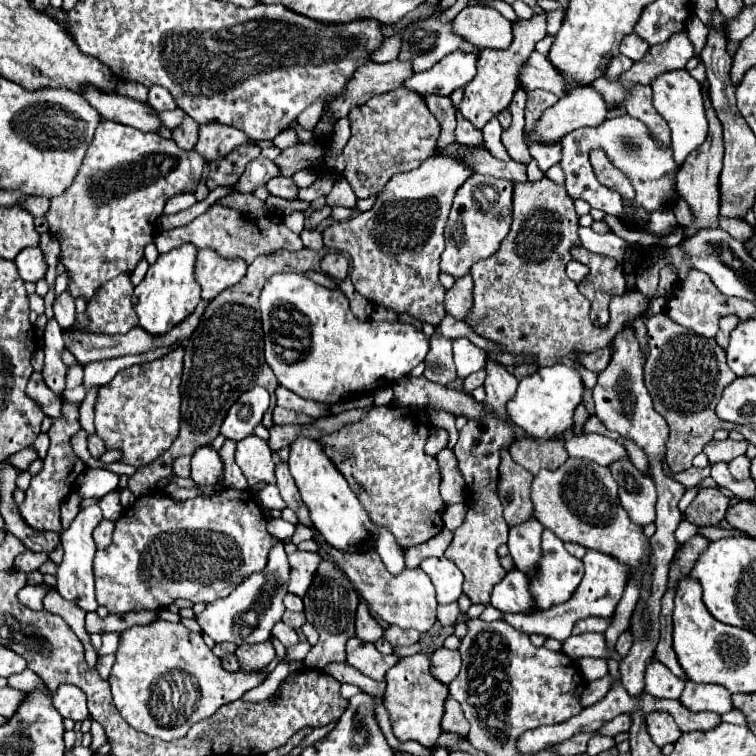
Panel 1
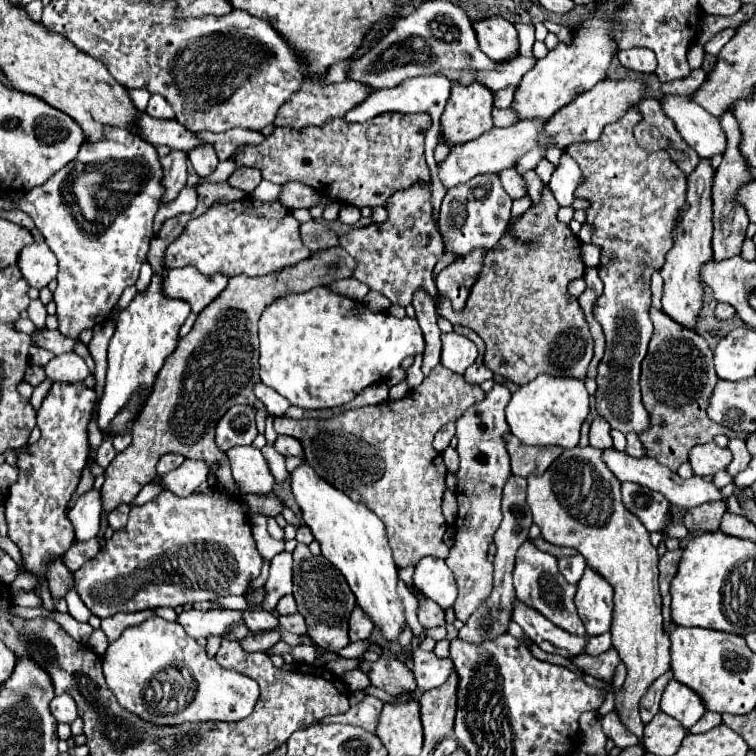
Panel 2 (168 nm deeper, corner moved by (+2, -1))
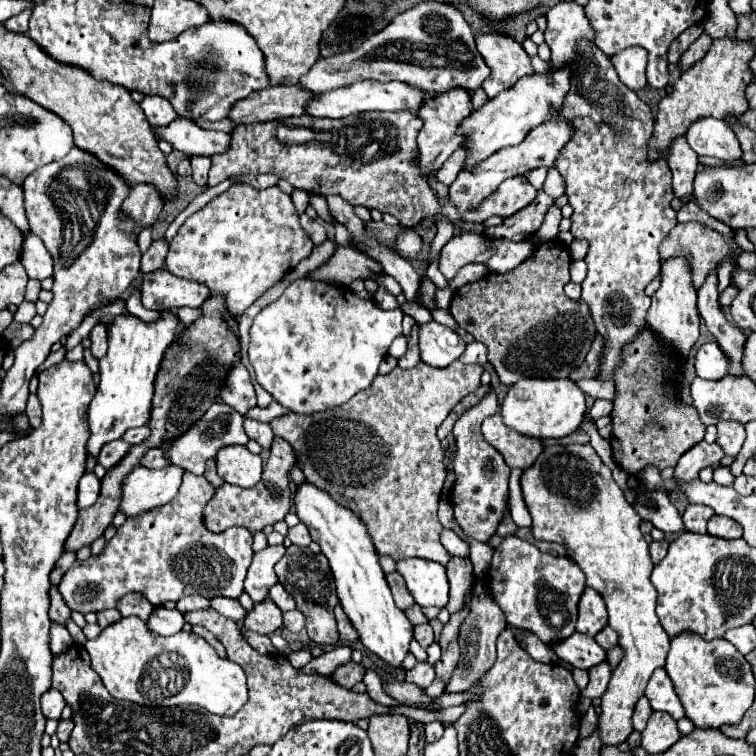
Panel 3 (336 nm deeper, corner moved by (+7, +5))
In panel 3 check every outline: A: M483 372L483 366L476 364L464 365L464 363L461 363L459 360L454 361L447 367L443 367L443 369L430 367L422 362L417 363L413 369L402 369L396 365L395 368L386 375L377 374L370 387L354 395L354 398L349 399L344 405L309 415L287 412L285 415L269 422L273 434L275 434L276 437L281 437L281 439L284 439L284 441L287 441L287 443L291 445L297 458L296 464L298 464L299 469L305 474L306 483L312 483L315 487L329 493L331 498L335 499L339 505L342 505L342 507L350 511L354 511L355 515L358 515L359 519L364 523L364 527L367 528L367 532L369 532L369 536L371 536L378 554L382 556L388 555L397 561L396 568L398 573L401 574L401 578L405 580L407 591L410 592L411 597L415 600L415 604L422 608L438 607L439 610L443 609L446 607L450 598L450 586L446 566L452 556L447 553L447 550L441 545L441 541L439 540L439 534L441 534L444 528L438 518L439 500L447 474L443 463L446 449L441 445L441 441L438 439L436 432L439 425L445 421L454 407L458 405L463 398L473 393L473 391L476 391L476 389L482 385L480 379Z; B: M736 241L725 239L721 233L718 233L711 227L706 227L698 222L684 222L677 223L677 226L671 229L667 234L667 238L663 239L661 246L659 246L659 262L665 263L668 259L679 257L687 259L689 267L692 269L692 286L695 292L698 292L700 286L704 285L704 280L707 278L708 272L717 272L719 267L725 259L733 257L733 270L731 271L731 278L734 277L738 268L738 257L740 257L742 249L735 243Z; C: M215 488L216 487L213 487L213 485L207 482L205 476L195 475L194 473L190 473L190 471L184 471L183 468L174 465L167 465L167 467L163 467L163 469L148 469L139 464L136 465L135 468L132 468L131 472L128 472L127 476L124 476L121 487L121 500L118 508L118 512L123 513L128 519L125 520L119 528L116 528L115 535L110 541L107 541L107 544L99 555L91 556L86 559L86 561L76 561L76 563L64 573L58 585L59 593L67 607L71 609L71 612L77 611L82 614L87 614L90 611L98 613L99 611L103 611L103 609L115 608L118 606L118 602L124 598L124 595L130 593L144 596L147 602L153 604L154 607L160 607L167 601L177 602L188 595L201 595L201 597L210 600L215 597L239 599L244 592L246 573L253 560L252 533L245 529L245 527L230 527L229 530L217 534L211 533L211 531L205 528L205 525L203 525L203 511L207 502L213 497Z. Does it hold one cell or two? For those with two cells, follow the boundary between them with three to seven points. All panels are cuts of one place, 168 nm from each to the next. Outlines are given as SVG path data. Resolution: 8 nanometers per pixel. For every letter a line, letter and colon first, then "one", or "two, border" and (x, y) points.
A: two, border (397, 562), (403, 558), (417, 556), (434, 560), (445, 566)
B: one
C: two, border (184, 471), (177, 493), (169, 502), (156, 506), (138, 516), (128, 518)

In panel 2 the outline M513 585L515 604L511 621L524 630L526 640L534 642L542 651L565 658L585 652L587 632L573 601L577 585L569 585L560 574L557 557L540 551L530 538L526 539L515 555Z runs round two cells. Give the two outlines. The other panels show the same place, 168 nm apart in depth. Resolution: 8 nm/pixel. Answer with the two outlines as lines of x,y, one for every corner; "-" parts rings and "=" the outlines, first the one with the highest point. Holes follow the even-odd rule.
530,538
526,539
516,552
513,585
515,598
520,599
525,605
537,609
537,612
552,621
553,625
564,629
567,633
572,633
572,635
587,636
573,601
577,585
569,585
565,581
563,575
560,574
557,557
540,551
=
515,598
511,621
515,621
524,630
526,640
534,642
542,651
565,658
585,652
587,636
567,633
520,599

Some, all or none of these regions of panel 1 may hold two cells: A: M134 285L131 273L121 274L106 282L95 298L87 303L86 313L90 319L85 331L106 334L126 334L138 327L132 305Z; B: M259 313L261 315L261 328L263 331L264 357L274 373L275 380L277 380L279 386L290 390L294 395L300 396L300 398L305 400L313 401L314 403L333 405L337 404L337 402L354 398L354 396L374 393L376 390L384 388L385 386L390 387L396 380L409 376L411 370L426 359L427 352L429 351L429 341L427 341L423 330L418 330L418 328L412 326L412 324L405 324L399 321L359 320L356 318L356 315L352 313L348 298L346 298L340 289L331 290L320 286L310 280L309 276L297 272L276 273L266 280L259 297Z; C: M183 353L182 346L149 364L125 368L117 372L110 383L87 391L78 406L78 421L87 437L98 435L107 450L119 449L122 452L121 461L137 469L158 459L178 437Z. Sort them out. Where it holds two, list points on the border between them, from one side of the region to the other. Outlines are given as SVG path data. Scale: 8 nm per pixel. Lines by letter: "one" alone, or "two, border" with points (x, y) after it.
A: one
B: one
C: two, border (99, 387), (96, 390), (97, 396), (94, 405), (95, 433)

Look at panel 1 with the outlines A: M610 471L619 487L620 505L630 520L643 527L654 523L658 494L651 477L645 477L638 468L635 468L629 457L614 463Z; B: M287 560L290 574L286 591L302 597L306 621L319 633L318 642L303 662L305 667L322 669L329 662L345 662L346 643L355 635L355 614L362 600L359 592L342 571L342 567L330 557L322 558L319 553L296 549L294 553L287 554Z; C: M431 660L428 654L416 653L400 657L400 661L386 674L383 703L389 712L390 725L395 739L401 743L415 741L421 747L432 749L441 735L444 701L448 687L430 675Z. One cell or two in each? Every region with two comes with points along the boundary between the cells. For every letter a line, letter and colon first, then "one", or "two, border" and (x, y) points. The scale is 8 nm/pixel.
A: one
B: two, border (322, 558), (314, 569), (312, 579), (303, 597)
C: one

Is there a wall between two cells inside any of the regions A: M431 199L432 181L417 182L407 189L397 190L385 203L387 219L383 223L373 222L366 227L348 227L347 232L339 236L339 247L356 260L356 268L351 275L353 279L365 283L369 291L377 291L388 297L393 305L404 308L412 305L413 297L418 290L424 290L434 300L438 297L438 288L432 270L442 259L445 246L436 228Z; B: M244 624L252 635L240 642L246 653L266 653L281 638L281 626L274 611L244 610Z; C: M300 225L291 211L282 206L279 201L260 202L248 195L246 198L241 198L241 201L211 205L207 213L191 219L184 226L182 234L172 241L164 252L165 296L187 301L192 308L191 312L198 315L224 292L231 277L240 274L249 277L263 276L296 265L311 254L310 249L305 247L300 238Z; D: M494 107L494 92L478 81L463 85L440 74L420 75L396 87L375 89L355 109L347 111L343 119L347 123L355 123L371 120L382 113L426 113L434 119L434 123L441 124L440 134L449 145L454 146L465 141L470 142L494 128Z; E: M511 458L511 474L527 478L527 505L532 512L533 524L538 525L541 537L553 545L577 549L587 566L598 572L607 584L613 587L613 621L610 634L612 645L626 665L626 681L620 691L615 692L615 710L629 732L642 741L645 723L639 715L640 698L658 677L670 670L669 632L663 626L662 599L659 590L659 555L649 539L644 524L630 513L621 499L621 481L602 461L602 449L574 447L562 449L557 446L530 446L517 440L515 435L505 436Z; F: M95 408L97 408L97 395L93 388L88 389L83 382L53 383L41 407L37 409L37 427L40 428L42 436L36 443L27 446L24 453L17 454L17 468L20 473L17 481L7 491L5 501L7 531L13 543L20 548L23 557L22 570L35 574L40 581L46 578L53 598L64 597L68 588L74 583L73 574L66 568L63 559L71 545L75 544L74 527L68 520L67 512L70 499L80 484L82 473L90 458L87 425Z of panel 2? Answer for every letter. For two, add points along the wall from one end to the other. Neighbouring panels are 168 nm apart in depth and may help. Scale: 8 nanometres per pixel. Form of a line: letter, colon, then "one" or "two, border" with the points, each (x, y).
A: one
B: two, border (280, 630), (264, 630), (253, 634)
C: two, border (166, 270), (190, 264), (205, 275), (221, 272), (230, 277)
D: two, border (453, 82), (439, 118), (440, 122)
E: two, border (563, 449), (542, 473), (532, 473), (527, 478)
F: two, border (62, 556), (56, 555), (46, 564), (45, 577)

